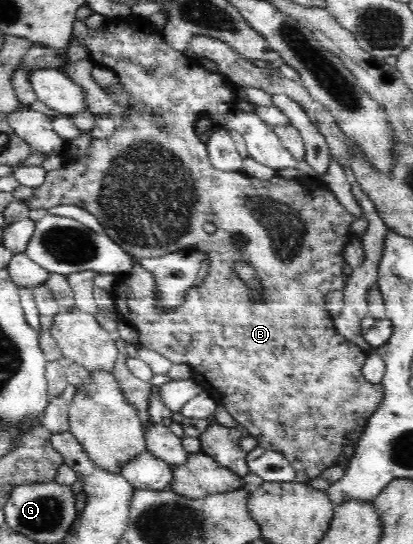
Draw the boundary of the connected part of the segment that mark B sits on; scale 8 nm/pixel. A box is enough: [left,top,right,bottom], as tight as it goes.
[23,17,384,483]

